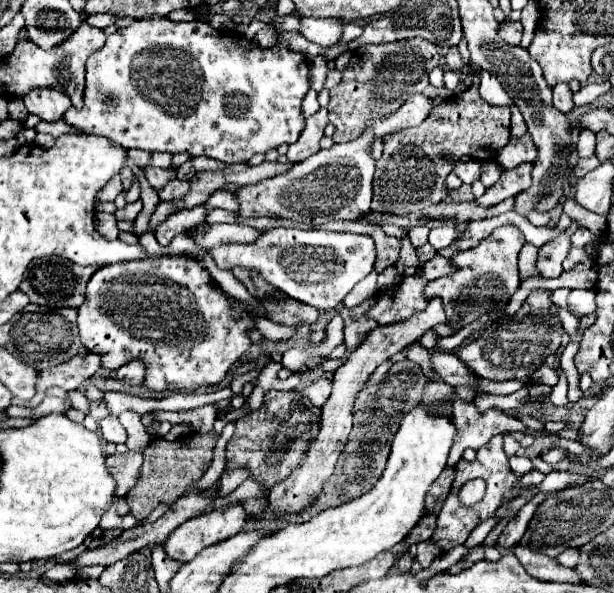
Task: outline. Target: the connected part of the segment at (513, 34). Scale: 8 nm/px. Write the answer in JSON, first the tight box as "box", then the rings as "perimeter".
{"box":[500,21,522,45],"perimeter":[[[516,21],[516,23],[502,23],[500,25],[500,37],[508,43],[508,45],[520,45],[522,41],[522,23]]]}

